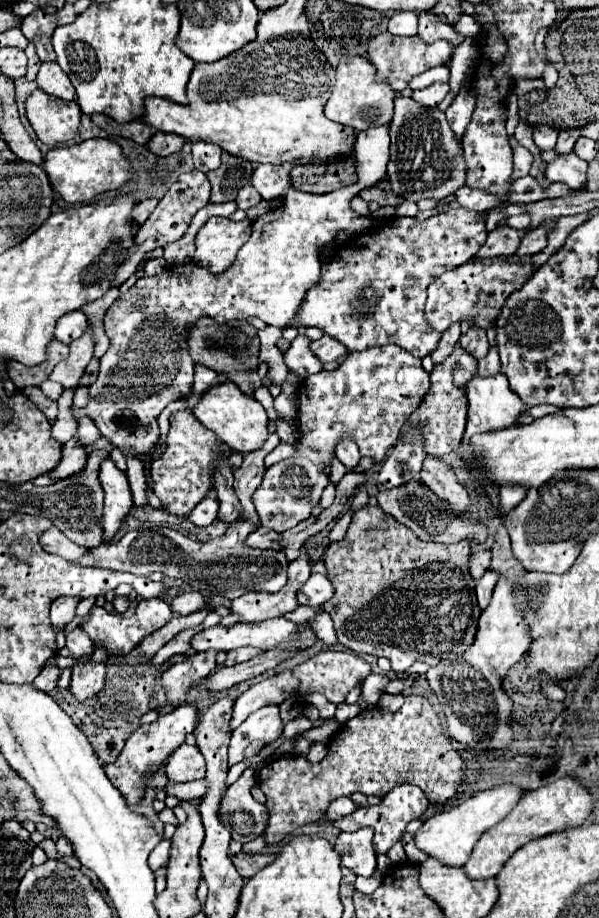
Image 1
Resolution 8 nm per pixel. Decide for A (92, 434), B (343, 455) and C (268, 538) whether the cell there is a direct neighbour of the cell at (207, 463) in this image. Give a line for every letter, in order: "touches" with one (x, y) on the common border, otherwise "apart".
A: apart
B: apart
C: apart

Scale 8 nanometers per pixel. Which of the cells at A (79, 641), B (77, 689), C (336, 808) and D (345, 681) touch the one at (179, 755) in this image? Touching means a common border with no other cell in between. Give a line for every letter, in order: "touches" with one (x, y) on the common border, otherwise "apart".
A: apart
B: apart
C: apart
D: apart

